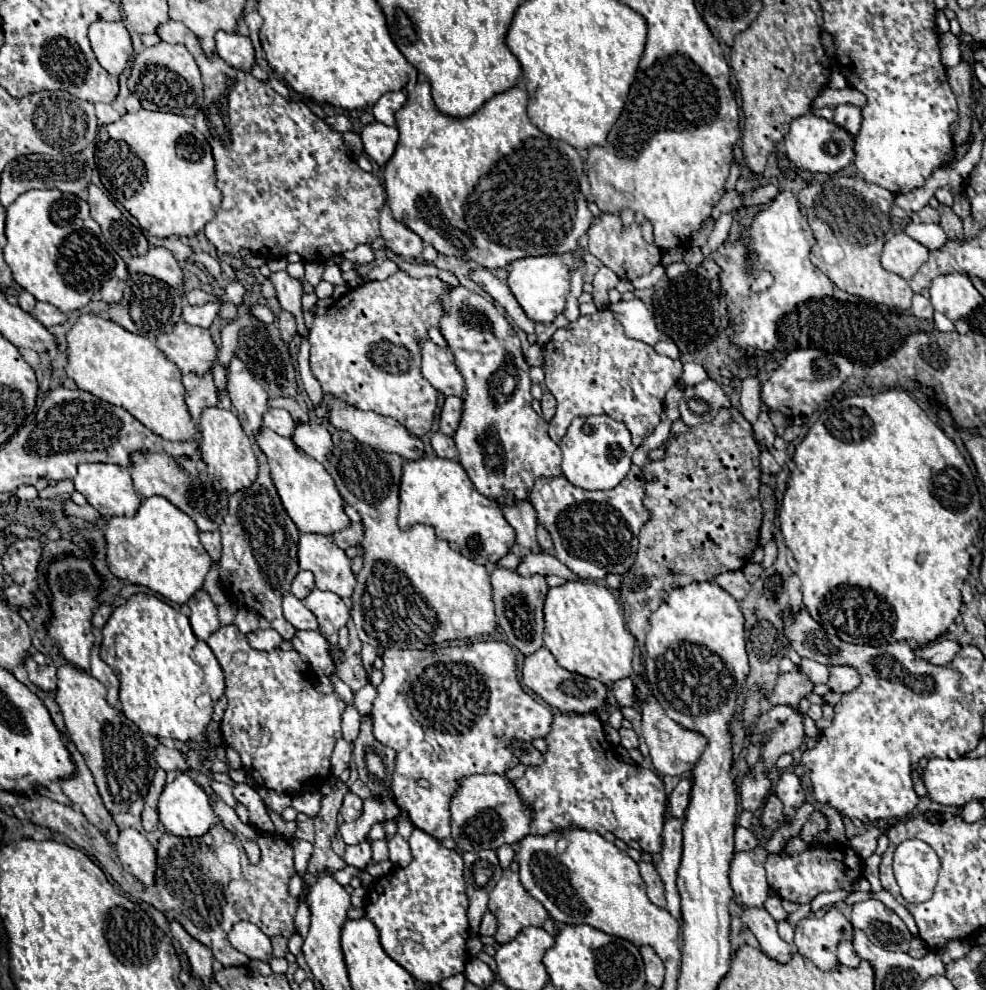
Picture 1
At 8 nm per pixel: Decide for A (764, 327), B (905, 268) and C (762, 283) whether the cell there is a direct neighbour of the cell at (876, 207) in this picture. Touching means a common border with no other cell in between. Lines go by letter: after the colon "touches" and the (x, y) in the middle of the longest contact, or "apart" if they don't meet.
A: touches (813, 245)
B: touches (887, 269)
C: apart

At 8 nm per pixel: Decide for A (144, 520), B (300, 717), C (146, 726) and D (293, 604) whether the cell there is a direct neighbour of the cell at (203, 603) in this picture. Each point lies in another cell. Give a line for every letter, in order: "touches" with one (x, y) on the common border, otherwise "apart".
A: touches (192, 595)
B: touches (213, 633)
C: touches (192, 628)
D: apart

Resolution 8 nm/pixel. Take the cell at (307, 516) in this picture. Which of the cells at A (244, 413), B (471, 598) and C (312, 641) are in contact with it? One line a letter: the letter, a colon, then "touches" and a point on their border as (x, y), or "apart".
A: touches (257, 431)
B: touches (333, 482)
C: apart

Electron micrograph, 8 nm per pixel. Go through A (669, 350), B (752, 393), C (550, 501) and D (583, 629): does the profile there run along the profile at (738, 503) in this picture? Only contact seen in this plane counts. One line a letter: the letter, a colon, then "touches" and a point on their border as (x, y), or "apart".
A: apart
B: touches (745, 417)
C: touches (642, 524)
D: touches (624, 622)

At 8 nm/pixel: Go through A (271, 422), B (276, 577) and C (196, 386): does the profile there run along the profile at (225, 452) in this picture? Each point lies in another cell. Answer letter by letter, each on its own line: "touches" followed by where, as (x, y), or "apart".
A: apart
B: touches (256, 476)
C: touches (204, 409)

